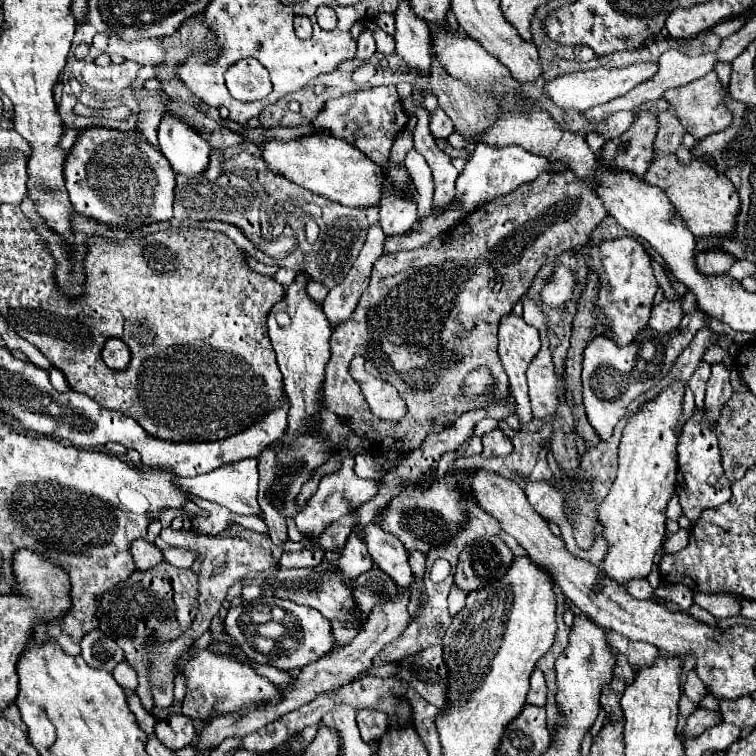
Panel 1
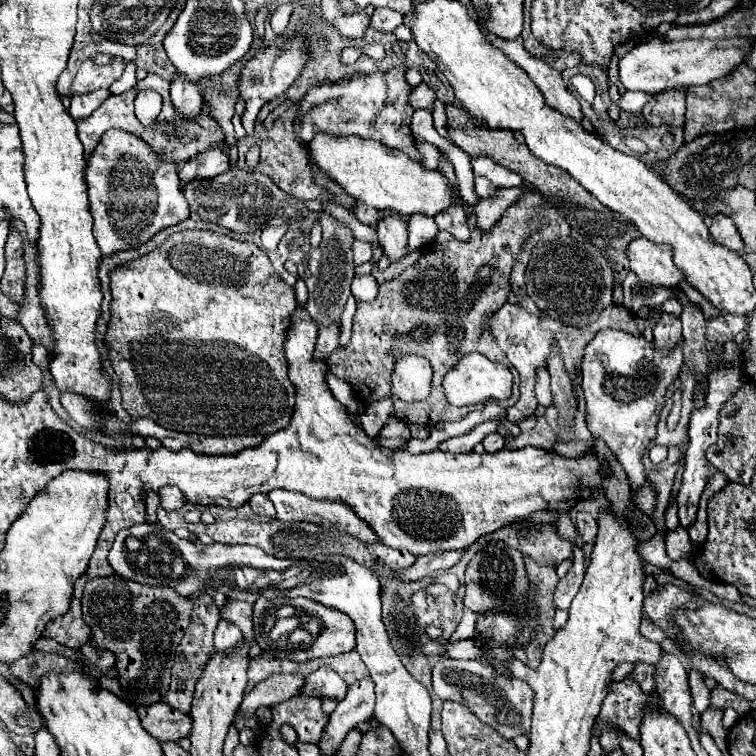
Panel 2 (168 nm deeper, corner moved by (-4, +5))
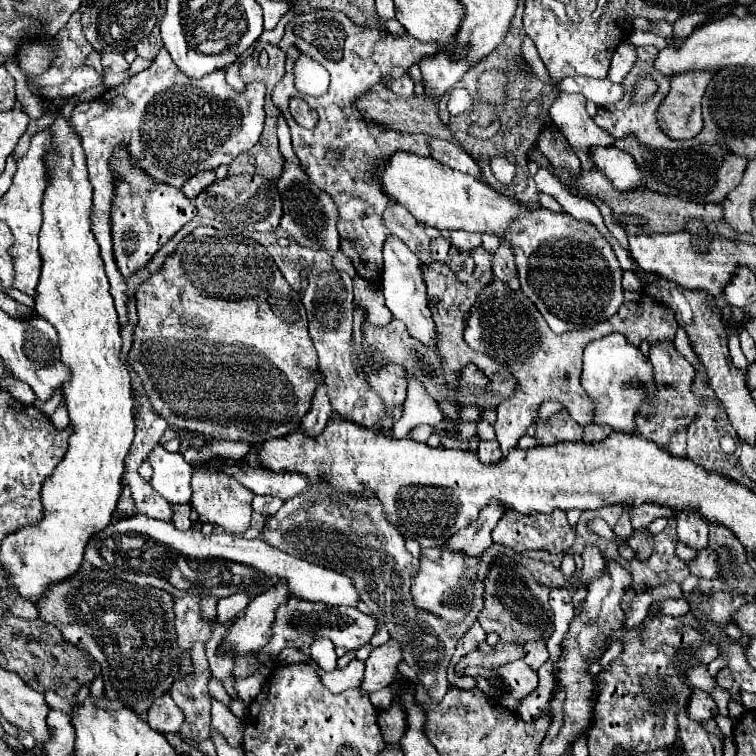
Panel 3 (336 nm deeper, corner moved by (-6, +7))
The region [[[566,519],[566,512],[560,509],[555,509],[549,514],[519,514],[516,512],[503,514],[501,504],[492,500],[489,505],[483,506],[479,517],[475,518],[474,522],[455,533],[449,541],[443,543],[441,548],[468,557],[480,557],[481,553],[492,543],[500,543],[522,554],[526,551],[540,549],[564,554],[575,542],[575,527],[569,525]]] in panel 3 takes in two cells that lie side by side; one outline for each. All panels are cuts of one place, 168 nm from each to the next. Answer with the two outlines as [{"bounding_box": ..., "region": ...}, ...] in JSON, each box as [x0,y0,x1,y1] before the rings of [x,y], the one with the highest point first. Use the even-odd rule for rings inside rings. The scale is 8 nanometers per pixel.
[{"bounding_box":[443,500,503,557],"region":[[[492,500],[482,511],[474,522],[461,529],[449,541],[443,543],[443,550],[461,553],[468,557],[480,557],[481,553],[493,543],[491,531],[496,527],[503,516],[503,509],[499,502]]]},{"bounding_box":[491,509,575,554],"region":[[[555,509],[553,513],[519,514],[508,512],[491,531],[493,543],[512,547],[520,553],[531,550],[547,549],[547,551],[562,552],[563,554],[574,544],[575,527],[568,524],[566,512]]]}]

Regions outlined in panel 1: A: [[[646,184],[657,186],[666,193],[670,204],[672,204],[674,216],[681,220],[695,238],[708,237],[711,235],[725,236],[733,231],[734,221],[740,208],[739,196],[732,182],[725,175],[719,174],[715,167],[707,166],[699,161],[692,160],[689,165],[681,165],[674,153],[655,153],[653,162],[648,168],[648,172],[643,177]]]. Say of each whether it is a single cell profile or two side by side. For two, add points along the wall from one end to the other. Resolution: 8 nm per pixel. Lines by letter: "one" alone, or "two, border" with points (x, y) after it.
A: one

